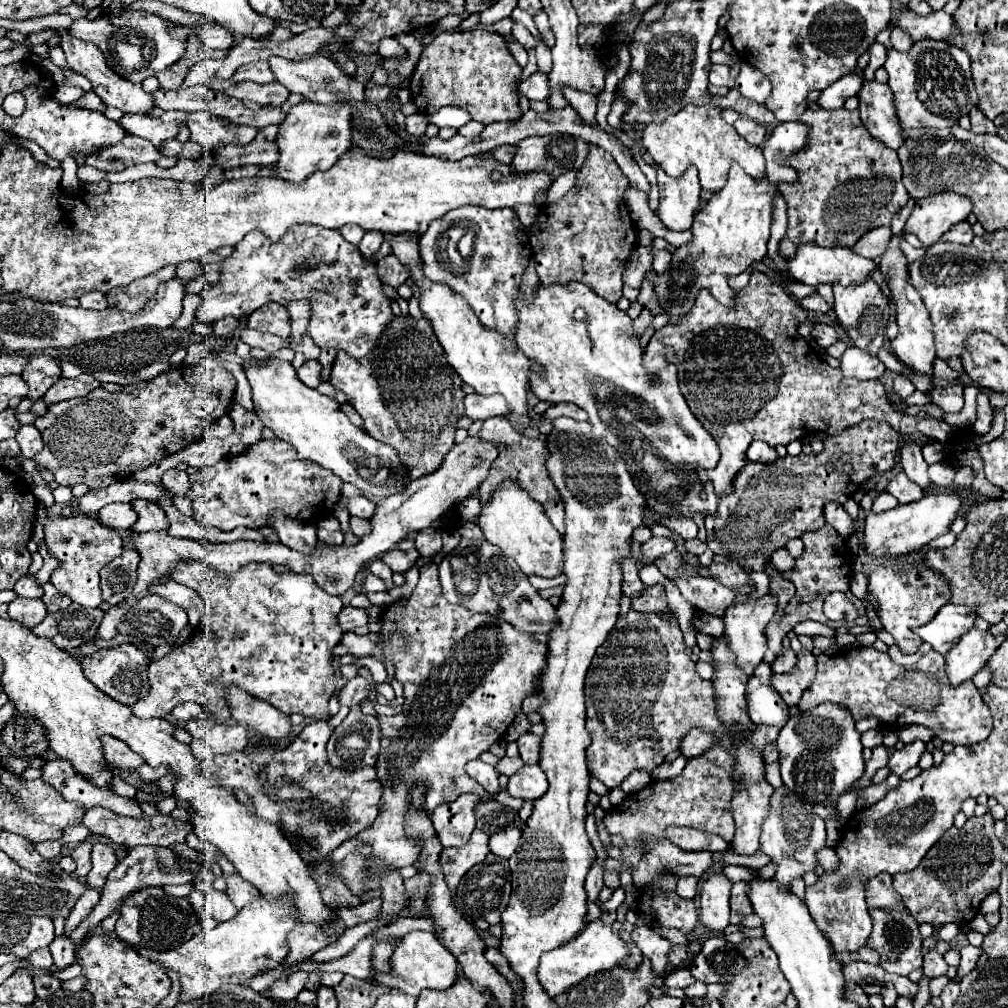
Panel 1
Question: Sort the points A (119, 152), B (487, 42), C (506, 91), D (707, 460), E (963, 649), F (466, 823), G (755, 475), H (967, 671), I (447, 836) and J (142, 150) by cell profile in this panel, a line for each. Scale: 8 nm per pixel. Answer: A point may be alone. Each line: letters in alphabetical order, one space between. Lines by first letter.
A J
B C
D
E H
F I
G

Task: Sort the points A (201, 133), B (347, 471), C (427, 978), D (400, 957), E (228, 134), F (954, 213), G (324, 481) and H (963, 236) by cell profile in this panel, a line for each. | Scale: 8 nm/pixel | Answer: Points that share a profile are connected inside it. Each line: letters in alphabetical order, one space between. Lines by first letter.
A E
B
C D
F
G
H

